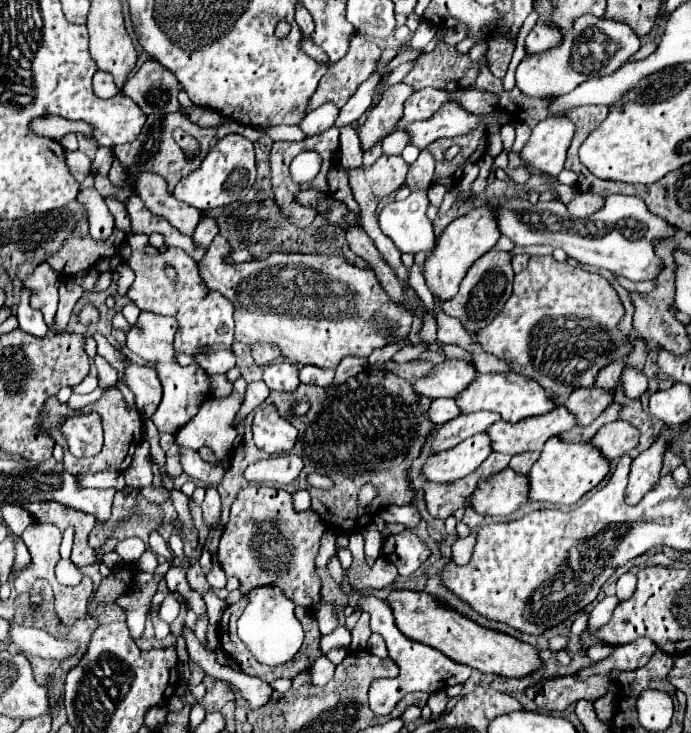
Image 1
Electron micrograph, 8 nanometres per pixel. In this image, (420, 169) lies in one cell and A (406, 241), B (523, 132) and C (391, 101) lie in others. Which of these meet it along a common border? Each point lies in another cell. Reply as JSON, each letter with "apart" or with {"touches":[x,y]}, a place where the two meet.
{"A":{"touches":[420,188]},"B":"apart","C":"apart"}

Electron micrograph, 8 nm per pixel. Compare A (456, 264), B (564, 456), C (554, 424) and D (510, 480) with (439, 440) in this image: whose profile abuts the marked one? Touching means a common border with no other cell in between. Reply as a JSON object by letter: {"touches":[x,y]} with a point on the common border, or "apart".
{"A":"apart","B":"apart","C":{"touches":[491,424]},"D":"apart"}

